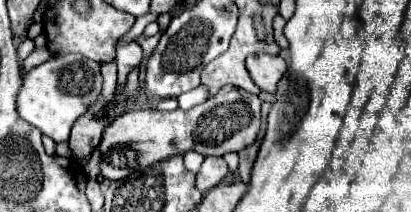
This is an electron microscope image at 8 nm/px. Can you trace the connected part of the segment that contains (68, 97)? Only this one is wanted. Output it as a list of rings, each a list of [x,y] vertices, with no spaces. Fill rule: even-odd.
[[[83,55],[51,57],[23,75],[23,85],[17,95],[17,113],[21,119],[37,127],[55,143],[69,139],[73,123],[87,111],[87,107],[101,95],[99,63]]]

